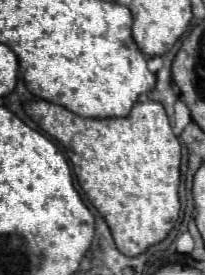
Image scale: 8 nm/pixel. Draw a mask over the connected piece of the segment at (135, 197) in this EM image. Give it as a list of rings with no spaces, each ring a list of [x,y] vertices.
[[[31,100],[25,104],[25,112],[31,120],[55,138],[65,150],[69,150],[69,160],[73,172],[99,214],[109,222],[113,240],[125,256],[139,256],[147,248],[163,242],[171,228],[175,226],[181,210],[179,184],[181,184],[181,142],[173,134],[165,108],[159,102],[137,102],[127,118],[83,118],[69,112],[63,106],[51,104],[47,100]]]

